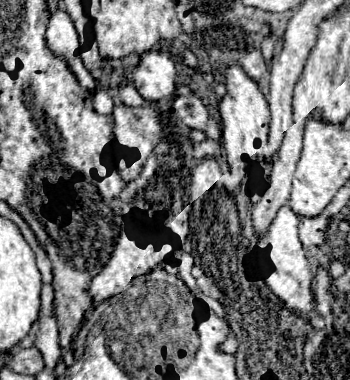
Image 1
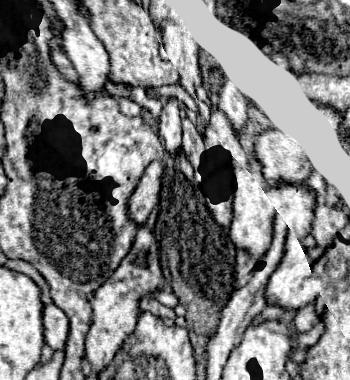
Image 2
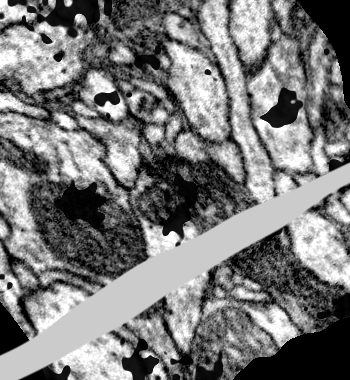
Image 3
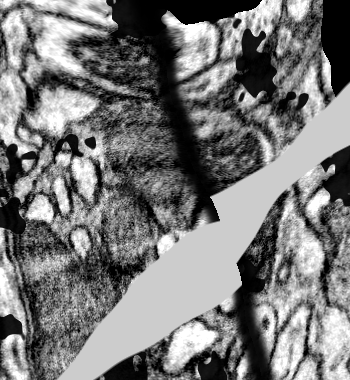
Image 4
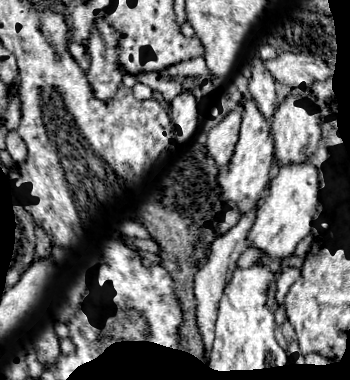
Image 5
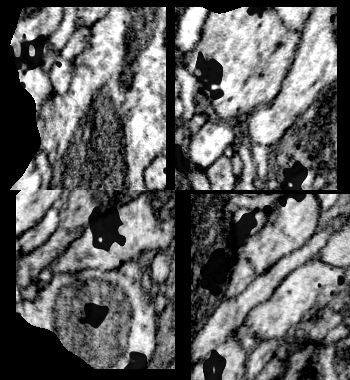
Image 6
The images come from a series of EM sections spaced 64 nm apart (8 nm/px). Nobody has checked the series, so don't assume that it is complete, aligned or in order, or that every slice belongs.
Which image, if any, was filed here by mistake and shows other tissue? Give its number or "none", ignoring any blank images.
4

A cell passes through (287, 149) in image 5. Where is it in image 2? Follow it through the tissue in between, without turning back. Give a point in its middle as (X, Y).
(288, 155)

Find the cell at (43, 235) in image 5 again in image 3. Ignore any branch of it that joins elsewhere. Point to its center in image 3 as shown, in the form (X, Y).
(29, 280)

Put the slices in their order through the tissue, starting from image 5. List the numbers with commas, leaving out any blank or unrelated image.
5, 2, 6, 3, 1

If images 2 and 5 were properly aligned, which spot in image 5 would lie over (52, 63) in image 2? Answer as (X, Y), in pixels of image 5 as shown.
(75, 54)

